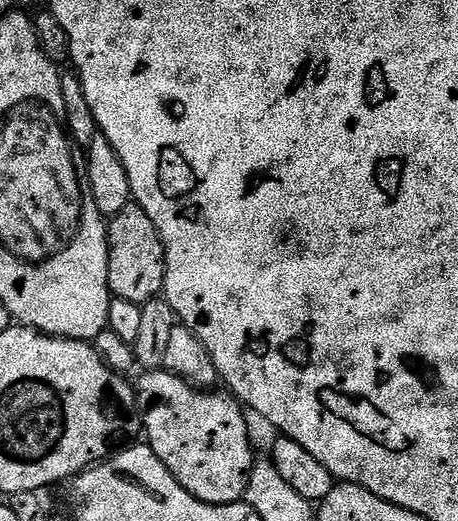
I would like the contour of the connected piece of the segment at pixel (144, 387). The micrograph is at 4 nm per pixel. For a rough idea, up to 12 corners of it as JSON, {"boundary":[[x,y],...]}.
{"boundary":[[165,370],[136,380],[156,458],[197,500],[239,503],[243,405]]}

